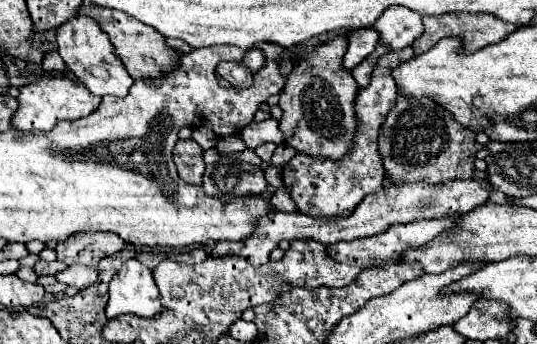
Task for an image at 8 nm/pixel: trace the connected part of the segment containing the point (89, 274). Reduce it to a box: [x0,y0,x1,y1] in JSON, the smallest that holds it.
[55,267,97,291]

